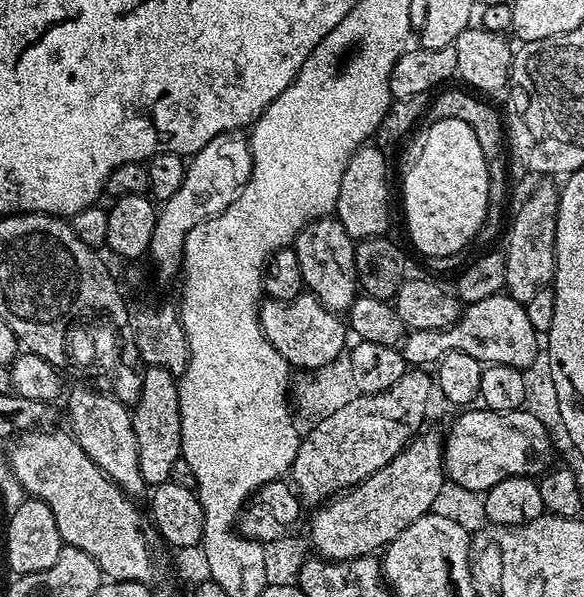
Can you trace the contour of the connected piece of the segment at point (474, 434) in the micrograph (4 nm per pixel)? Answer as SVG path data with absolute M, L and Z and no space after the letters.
M485 406L459 411L462 413L444 436L444 472L449 483L459 484L466 492L484 494L504 478L541 477L551 467L554 448L545 422L526 411L492 412Z

